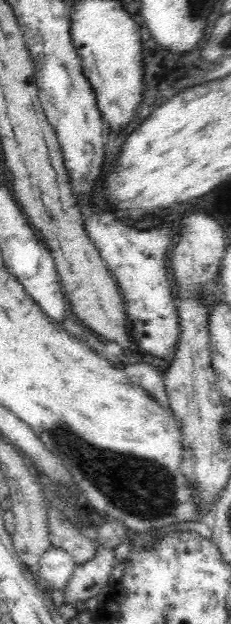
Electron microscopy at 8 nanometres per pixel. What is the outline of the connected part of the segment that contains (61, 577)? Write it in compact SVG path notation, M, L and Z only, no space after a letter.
M51 546L38 561L38 572L48 589L64 589L75 571L73 558L61 548Z

